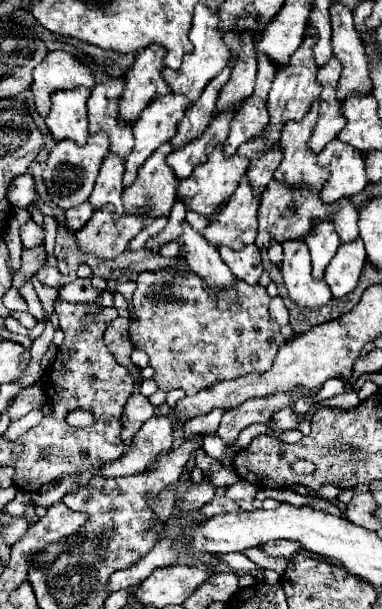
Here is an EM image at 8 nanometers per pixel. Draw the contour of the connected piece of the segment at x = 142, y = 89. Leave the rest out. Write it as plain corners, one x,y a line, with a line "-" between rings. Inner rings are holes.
150,45
146,47
134,61
134,65
126,71
126,87
120,95
120,123
134,123
144,107
156,97
170,93
168,83
162,79
162,57
164,47

